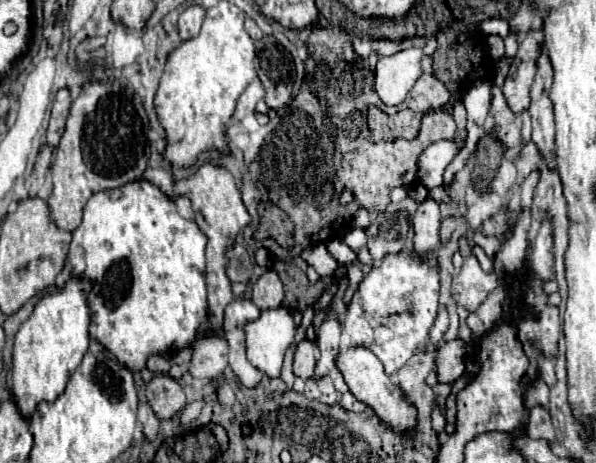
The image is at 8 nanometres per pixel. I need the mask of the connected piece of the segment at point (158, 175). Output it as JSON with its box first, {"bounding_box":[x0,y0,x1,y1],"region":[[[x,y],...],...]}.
{"bounding_box":[142,168,178,200],"region":[[[148,168],[142,176],[144,180],[156,184],[166,196],[170,196],[172,200],[176,200],[178,196],[174,194],[174,176],[172,170],[164,170],[164,168]]]}

